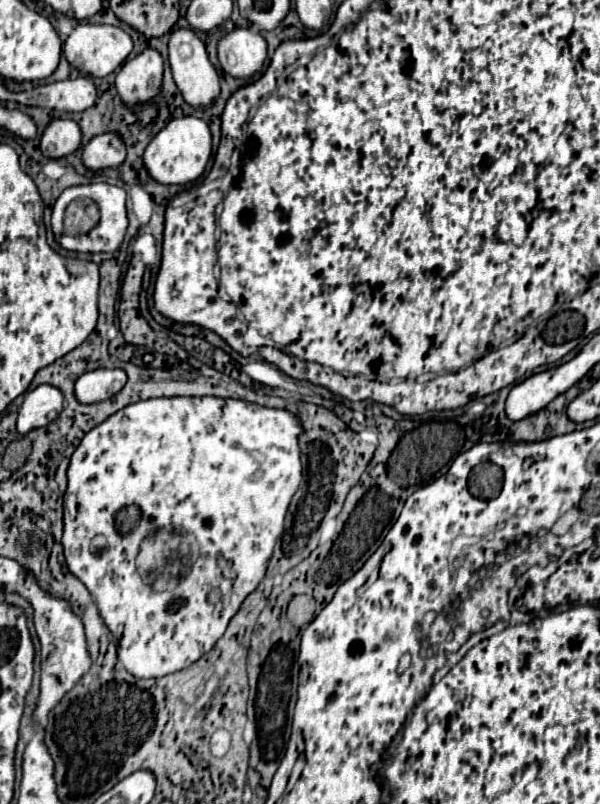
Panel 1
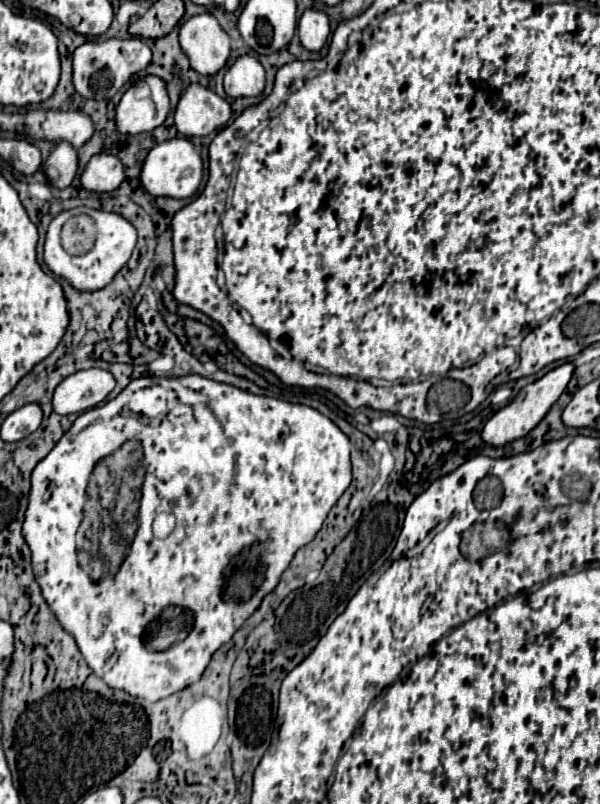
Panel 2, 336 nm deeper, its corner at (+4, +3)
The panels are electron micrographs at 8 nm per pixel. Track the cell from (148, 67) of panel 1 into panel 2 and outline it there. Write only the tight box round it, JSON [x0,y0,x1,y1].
[115,75,169,135]

